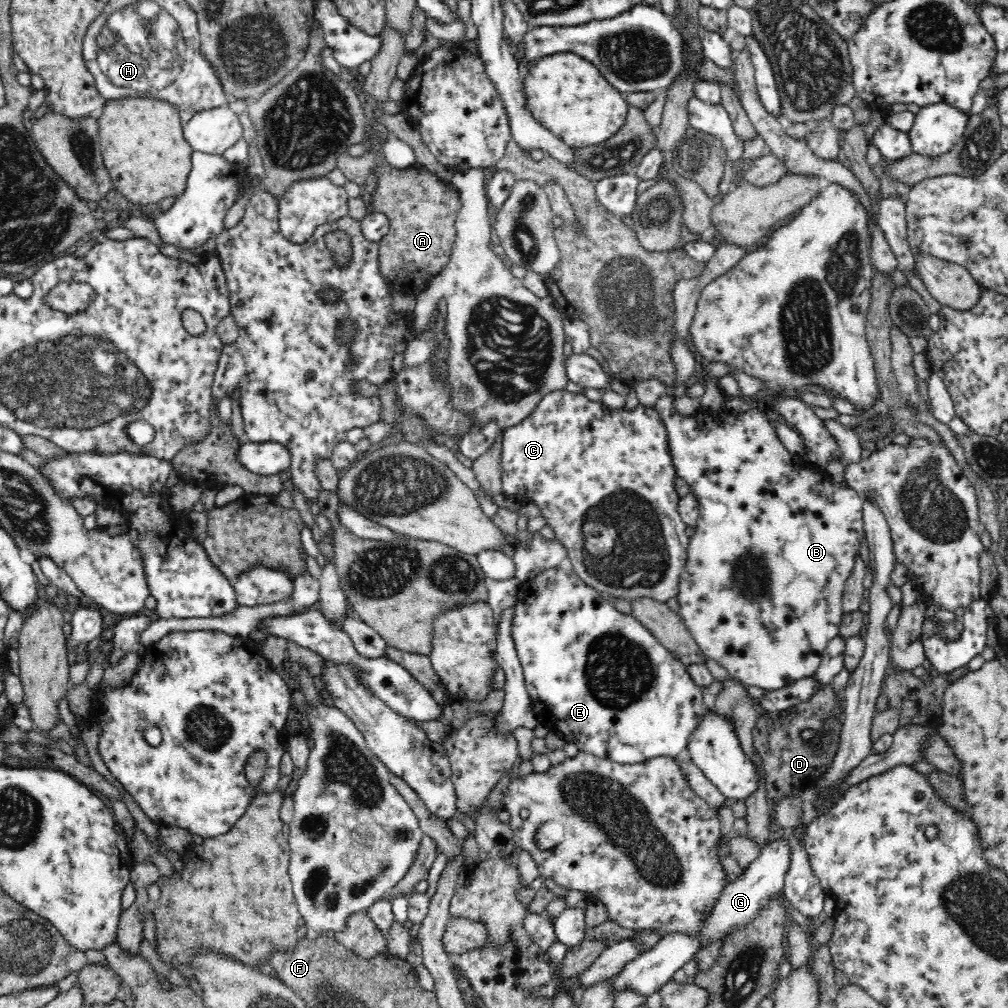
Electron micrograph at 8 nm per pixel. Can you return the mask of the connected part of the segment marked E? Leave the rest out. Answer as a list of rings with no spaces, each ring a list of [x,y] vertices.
[[[558,566],[543,571],[534,580],[523,582],[514,605],[516,616],[514,616],[514,626],[512,626],[512,638],[516,643],[518,657],[520,657],[526,688],[530,693],[532,711],[537,716],[540,724],[548,727],[550,732],[562,734],[568,743],[578,745],[580,751],[594,754],[597,758],[610,759],[620,764],[636,764],[657,757],[674,759],[685,754],[690,734],[693,734],[694,728],[698,726],[700,718],[708,712],[708,708],[704,705],[702,693],[691,679],[686,666],[676,660],[654,638],[654,635],[642,626],[642,623],[634,620],[631,614],[620,613],[616,610],[611,603],[604,599],[603,594],[582,582],[575,572],[564,573]]]

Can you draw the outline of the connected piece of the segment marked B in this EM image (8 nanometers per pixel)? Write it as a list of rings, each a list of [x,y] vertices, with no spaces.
[[[669,393],[666,396],[662,396],[662,398],[658,398],[658,402],[654,404],[654,408],[664,421],[666,421],[666,429],[668,429],[668,435],[670,435],[670,451],[672,451],[672,457],[674,457],[674,465],[676,465],[677,476],[682,478],[688,483],[690,487],[690,492],[694,494],[696,498],[698,498],[698,508],[699,508],[699,518],[695,527],[694,535],[689,538],[689,545],[687,548],[687,557],[685,562],[684,570],[680,575],[679,587],[677,600],[680,605],[680,614],[679,616],[683,619],[685,626],[688,627],[688,631],[691,634],[691,637],[694,639],[694,642],[698,644],[699,649],[705,654],[706,657],[712,658],[715,660],[722,668],[725,668],[728,671],[730,676],[738,679],[745,686],[756,686],[758,688],[764,688],[766,691],[774,691],[781,688],[784,688],[786,685],[792,685],[797,680],[806,678],[806,677],[814,677],[814,674],[818,672],[818,666],[820,666],[820,662],[822,662],[822,654],[824,654],[824,650],[826,650],[826,646],[828,646],[830,640],[833,640],[834,637],[840,635],[840,624],[842,622],[842,618],[844,618],[844,609],[842,608],[842,597],[846,584],[846,580],[850,578],[850,575],[853,571],[853,566],[855,565],[855,554],[859,551],[860,548],[860,539],[862,538],[862,534],[864,534],[865,530],[863,527],[863,500],[858,496],[858,493],[850,488],[836,487],[834,483],[831,482],[830,478],[826,474],[826,470],[820,470],[820,472],[814,472],[811,468],[809,468],[809,464],[805,464],[798,455],[792,454],[788,452],[784,445],[781,443],[781,440],[777,437],[773,426],[771,426],[772,418],[764,413],[760,413],[756,411],[756,409],[750,409],[747,413],[742,413],[739,415],[731,415],[725,410],[722,411],[714,411],[711,412],[708,418],[704,418],[706,414],[704,412],[697,412],[693,416],[682,416],[681,414],[676,414],[673,409],[673,400],[676,396],[676,393]]]

